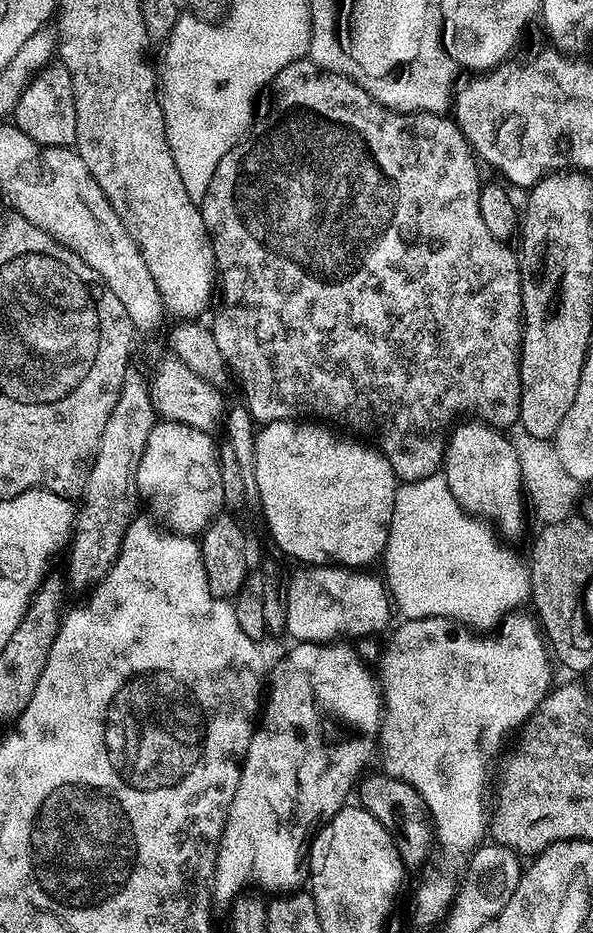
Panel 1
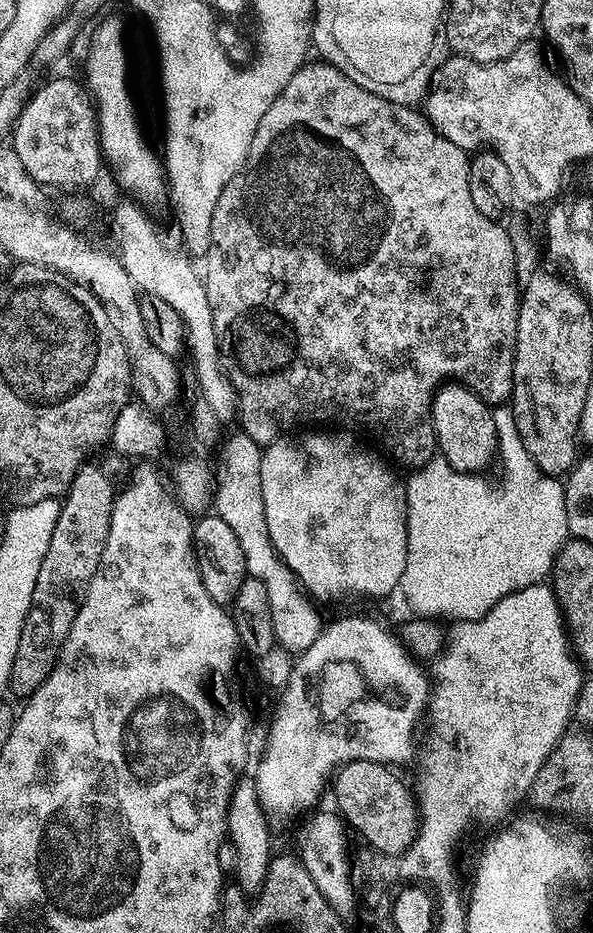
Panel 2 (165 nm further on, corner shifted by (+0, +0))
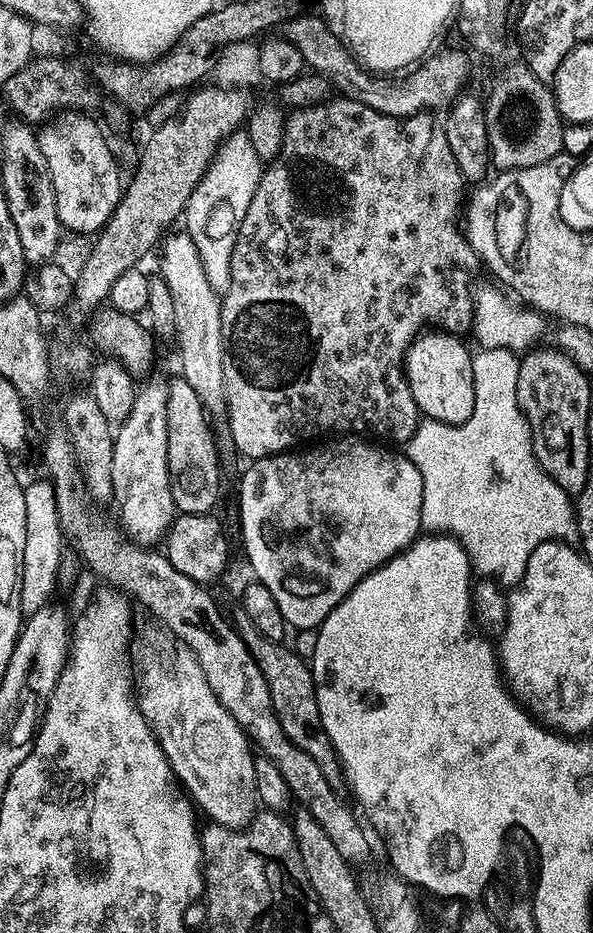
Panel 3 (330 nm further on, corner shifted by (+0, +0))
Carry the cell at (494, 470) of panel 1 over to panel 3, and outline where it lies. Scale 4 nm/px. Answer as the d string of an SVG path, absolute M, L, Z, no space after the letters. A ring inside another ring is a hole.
M425 330L404 354L404 375L414 394L421 417L447 424L461 424L474 414L473 353L459 335L443 330Z

